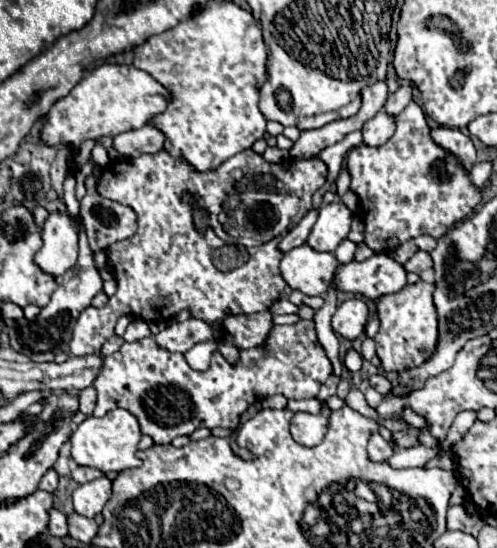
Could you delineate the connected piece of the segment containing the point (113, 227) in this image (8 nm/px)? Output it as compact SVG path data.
M93 176L87 178L85 186L87 194L79 204L81 204L81 220L91 250L93 252L107 250L107 246L111 246L113 242L131 238L137 230L135 212L129 206L111 202L101 194L97 194Z

